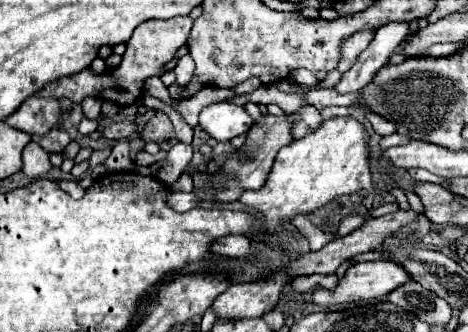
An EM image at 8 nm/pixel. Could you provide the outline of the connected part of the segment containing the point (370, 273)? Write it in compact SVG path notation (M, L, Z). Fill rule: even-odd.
M378 260L378 262L360 262L348 268L344 280L334 288L334 290L316 290L312 300L314 304L320 306L334 306L334 304L346 304L346 302L360 302L360 300L374 300L374 298L382 298L388 296L394 288L400 288L404 284L412 282L412 276L406 272L406 268L402 268L402 264L394 262L394 260Z

